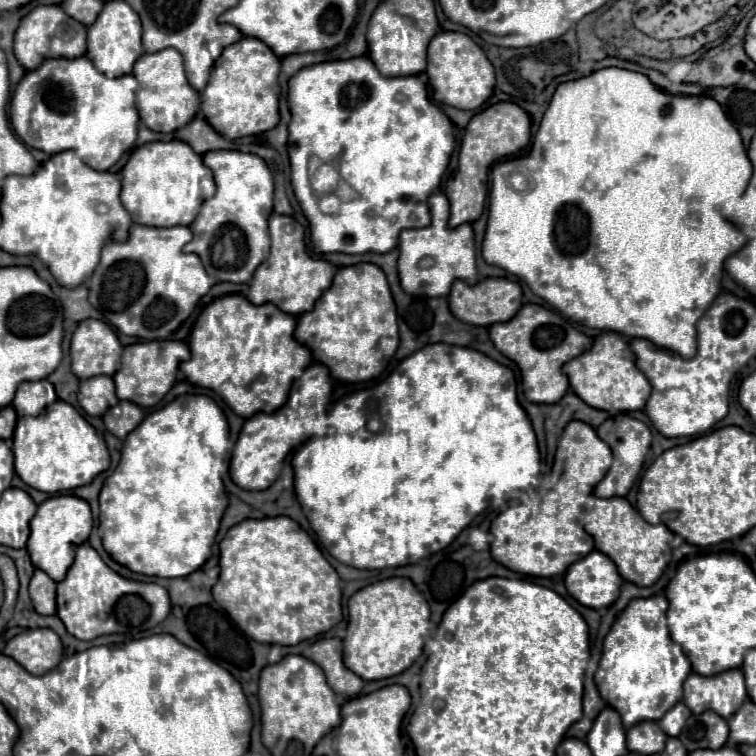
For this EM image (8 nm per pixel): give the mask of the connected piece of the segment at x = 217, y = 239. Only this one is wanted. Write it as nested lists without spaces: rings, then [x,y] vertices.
[[[238,150],[206,152],[202,160],[214,174],[216,194],[202,204],[198,218],[190,224],[194,238],[184,250],[198,254],[206,272],[216,280],[244,284],[270,252],[268,216],[273,212],[272,174],[260,156]]]

